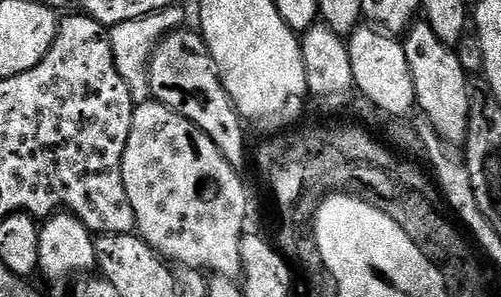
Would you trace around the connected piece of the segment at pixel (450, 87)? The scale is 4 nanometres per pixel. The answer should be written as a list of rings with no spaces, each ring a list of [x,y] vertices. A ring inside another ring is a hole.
[[[424,20],[415,21],[405,31],[402,47],[408,56],[408,68],[412,74],[412,84],[414,85],[414,101],[417,109],[422,109],[423,116],[430,121],[427,122],[429,129],[433,130],[439,138],[450,144],[454,144],[457,138],[458,141],[465,139],[466,129],[468,128],[471,91],[469,89],[466,90],[468,75],[464,68],[460,66],[455,51],[447,43],[441,42]]]

